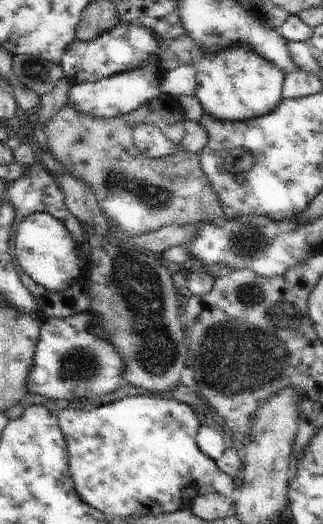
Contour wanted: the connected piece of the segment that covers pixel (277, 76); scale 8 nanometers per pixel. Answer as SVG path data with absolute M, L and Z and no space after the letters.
M235 44L218 52L205 52L195 67L195 97L203 109L218 120L243 121L272 112L283 101L284 69L254 52L247 44Z

